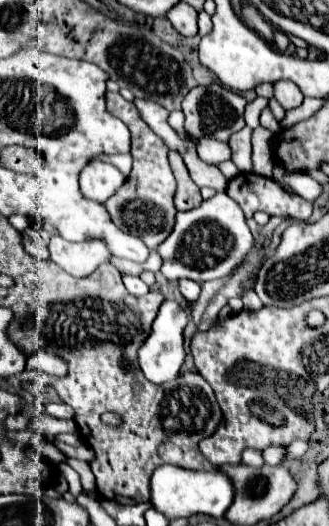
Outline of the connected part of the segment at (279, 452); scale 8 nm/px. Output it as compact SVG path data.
M269 447L263 451L263 459L267 465L279 465L283 463L283 455L285 455L285 449L277 449L277 447Z

